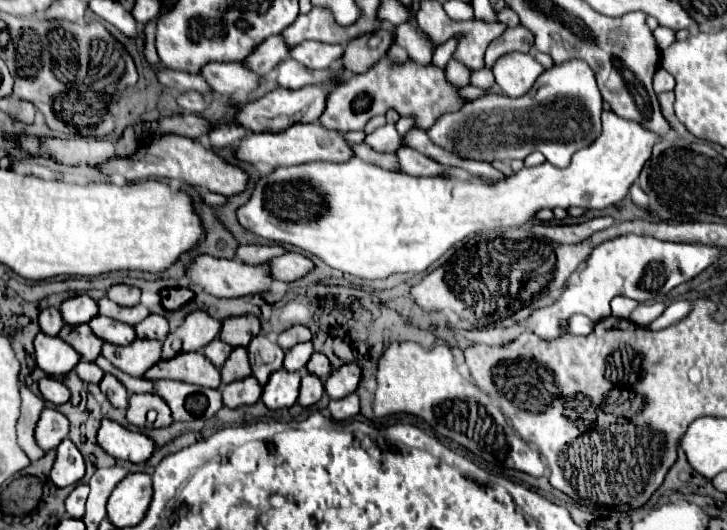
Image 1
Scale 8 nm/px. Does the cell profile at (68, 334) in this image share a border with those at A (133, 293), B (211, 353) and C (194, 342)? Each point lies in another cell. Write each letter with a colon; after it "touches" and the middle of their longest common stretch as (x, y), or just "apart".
A: apart
B: apart
C: apart

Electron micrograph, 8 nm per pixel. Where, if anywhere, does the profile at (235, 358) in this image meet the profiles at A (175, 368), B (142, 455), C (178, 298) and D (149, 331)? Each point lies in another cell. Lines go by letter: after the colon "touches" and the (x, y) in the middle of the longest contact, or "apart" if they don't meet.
A: touches (220, 377)
B: apart
C: apart
D: apart

